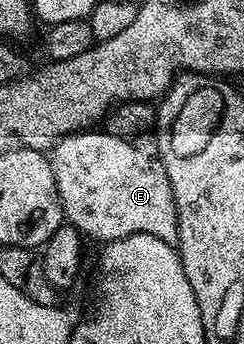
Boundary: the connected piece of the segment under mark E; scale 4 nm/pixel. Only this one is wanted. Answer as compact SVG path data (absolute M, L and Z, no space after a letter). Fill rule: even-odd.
M104 130L72 132L55 143L48 152L52 174L61 199L63 217L85 237L106 243L132 234L151 234L162 241L175 243L178 239L175 199L171 182L162 160L134 146L127 137L108 134Z

